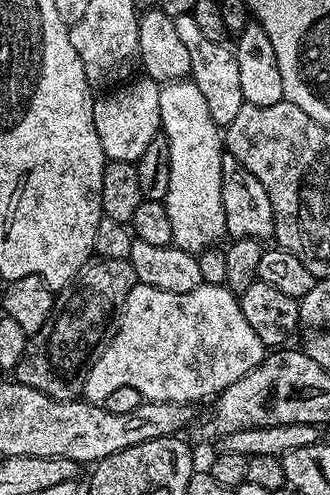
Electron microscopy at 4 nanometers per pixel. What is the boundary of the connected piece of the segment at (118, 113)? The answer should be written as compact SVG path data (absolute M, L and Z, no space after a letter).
M144 77L148 79L133 78L131 81L125 82L123 85L117 86L115 89L109 90L104 95L97 98L94 102L94 129L98 129L98 141L102 141L102 149L104 150L105 160L126 161L127 163L135 163L137 159L142 157L142 153L146 153L146 145L150 145L150 141L154 141L154 137L161 130L160 126L160 89L161 84L155 83L152 77Z

